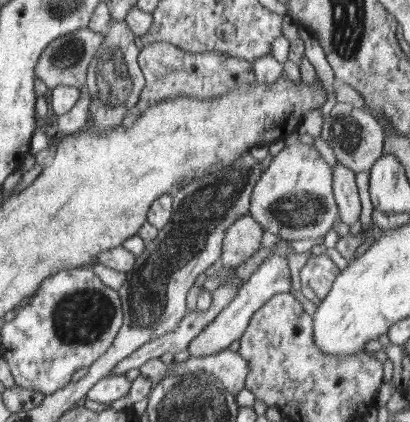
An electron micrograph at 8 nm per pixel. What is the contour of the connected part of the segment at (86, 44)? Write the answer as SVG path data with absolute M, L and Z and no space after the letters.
M86 27L50 43L37 60L34 78L42 79L51 90L57 86L73 86L82 91L87 80L87 69L90 67L98 46L102 44L103 35L104 33L93 33Z

